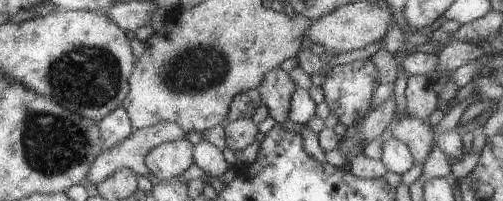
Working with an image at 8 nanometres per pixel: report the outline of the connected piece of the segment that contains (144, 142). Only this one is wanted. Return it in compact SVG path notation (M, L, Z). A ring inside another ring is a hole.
M160 122L152 127L133 130L132 133L122 141L122 143L110 147L110 149L103 150L102 153L96 157L92 163L92 167L90 167L88 175L84 177L83 181L85 183L89 181L91 184L98 185L98 183L104 181L104 179L109 175L112 175L115 171L118 171L118 169L130 168L132 171L135 171L138 176L142 175L147 177L152 185L155 185L162 180L154 176L148 167L146 167L145 155L150 153L155 147L158 147L161 143L184 138L186 133L187 131L184 131L182 127L178 127L174 122Z

